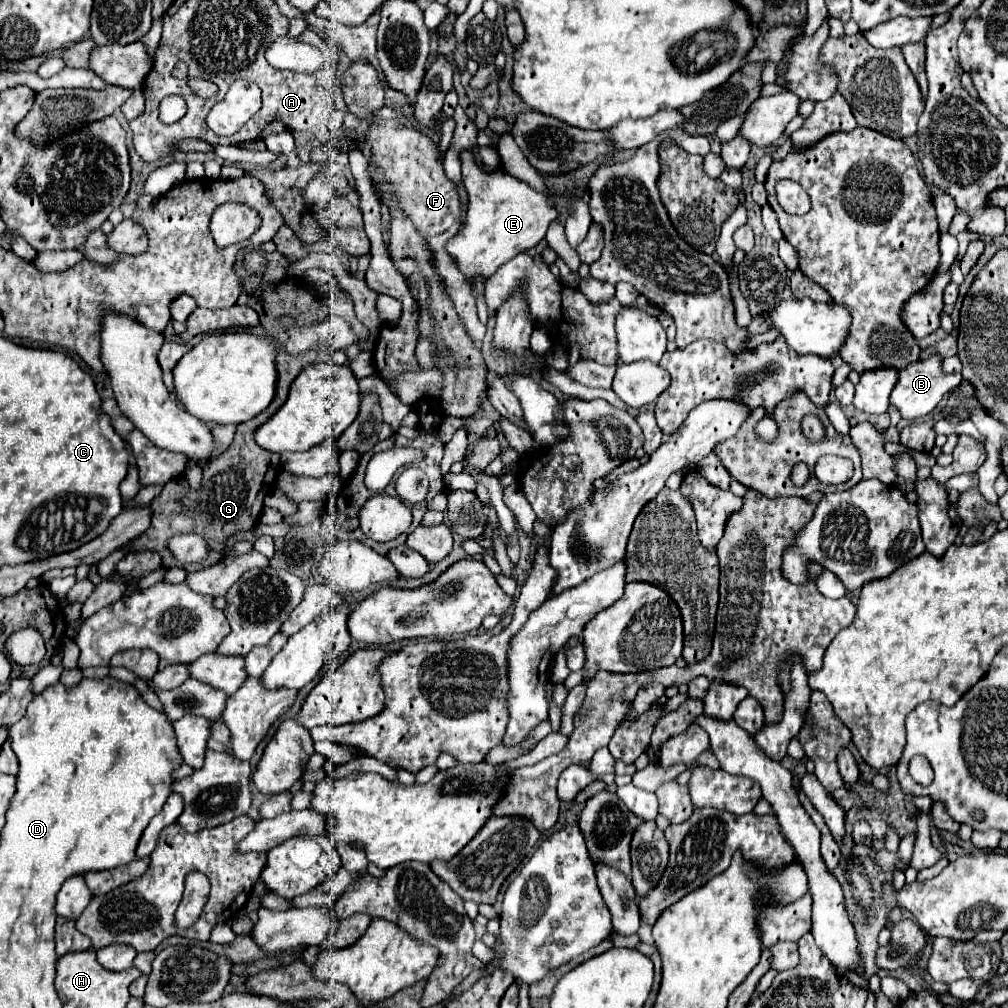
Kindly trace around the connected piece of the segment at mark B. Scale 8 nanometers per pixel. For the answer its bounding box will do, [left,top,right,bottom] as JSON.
[891,354,961,420]

